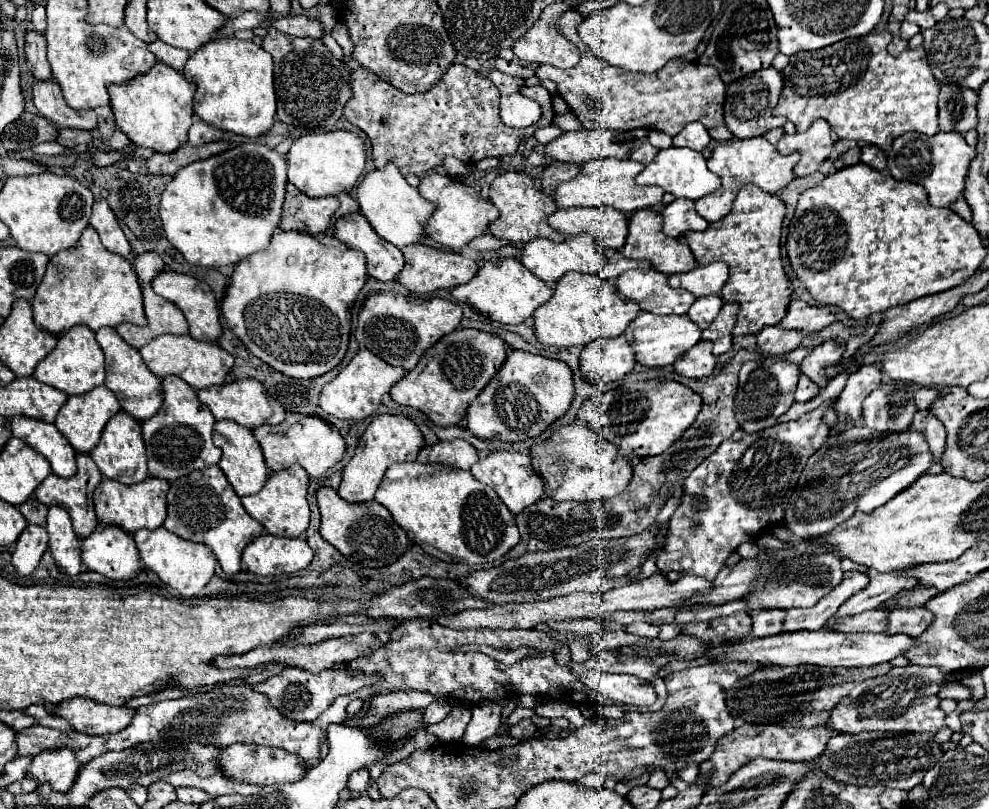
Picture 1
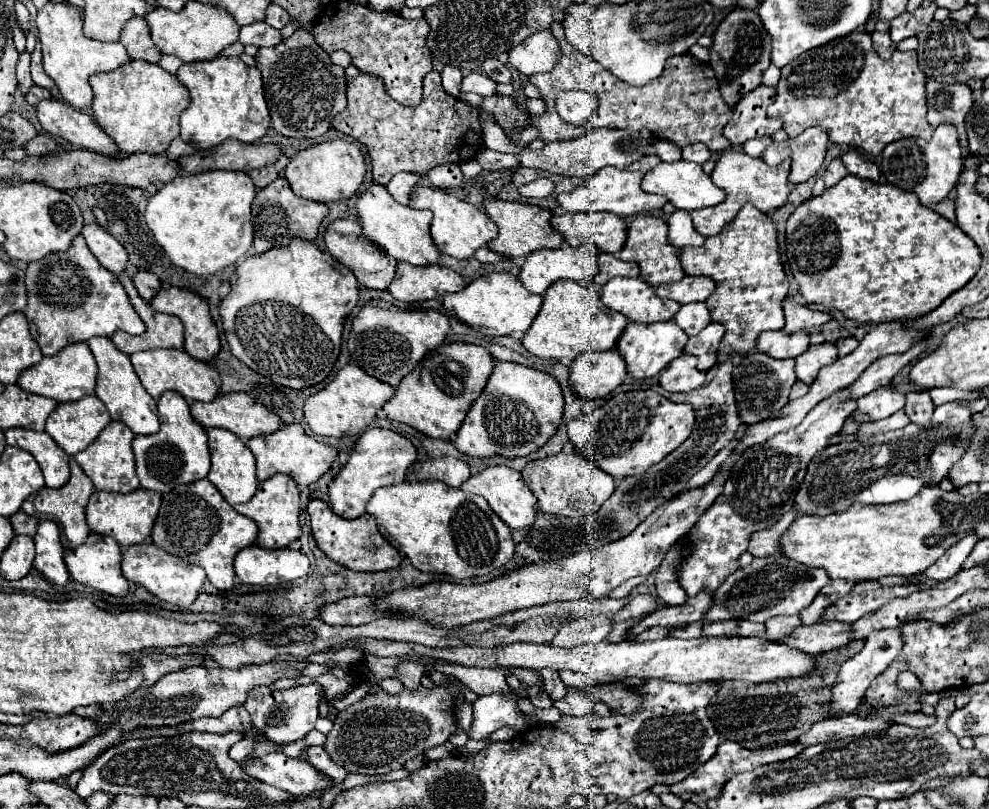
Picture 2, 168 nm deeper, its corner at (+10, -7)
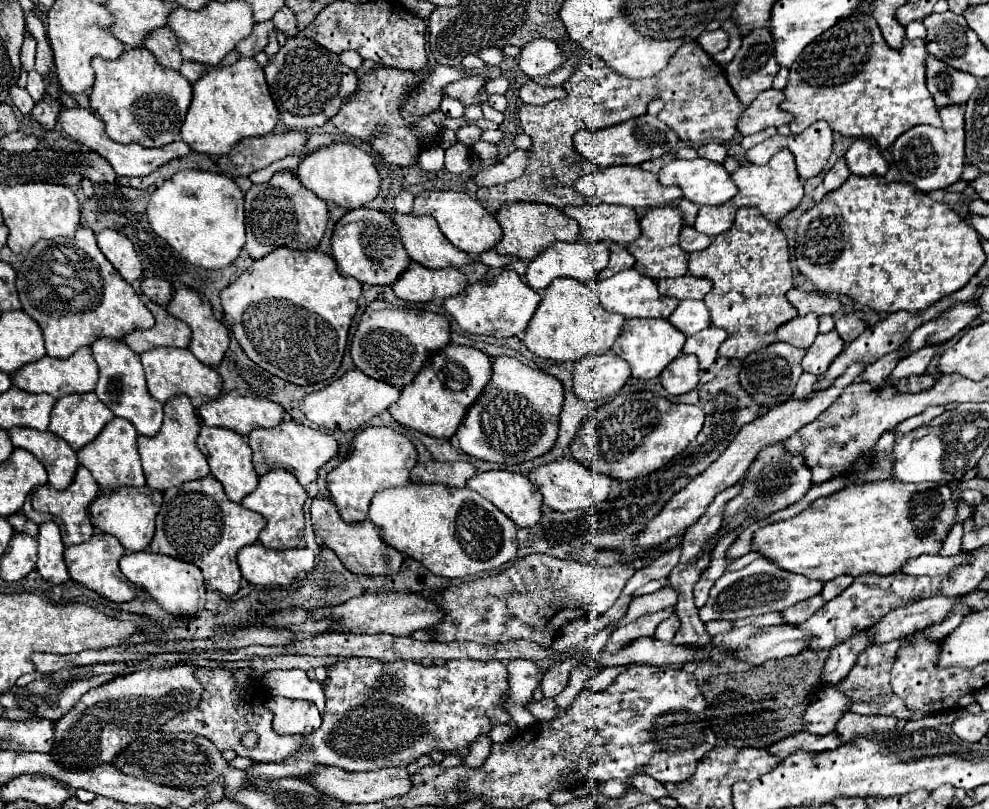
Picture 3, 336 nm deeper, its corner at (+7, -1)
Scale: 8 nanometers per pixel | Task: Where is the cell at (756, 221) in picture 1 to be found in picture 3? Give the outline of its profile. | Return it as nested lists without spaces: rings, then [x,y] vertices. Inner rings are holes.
[[[740,207],[736,211],[734,225],[726,233],[716,235],[706,249],[690,253],[688,271],[694,277],[708,277],[714,283],[712,291],[704,297],[704,303],[712,315],[712,323],[716,327],[726,329],[728,333],[726,341],[718,349],[718,355],[726,359],[744,359],[748,353],[774,343],[776,327],[798,315],[798,311],[786,299],[788,289],[792,289],[792,269],[790,269],[786,235],[780,231],[776,223],[768,221],[756,207]]]

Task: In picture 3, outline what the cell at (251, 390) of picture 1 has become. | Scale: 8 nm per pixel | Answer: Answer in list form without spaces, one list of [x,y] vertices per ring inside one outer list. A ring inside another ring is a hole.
[[[228,393],[202,403],[198,415],[206,425],[226,427],[240,435],[248,435],[258,427],[276,427],[284,417],[284,409],[268,399],[252,399]]]

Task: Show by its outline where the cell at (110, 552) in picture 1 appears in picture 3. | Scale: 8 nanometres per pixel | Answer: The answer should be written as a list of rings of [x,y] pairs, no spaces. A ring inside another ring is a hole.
[[[96,533],[92,535],[88,541],[80,543],[80,545],[70,545],[66,547],[66,553],[64,553],[64,561],[66,561],[66,567],[70,571],[70,577],[96,591],[98,595],[110,599],[110,601],[116,601],[116,603],[122,603],[122,601],[130,601],[136,597],[136,587],[134,583],[130,583],[122,571],[118,569],[118,561],[120,557],[124,555],[124,547],[120,545],[120,541],[108,533]]]

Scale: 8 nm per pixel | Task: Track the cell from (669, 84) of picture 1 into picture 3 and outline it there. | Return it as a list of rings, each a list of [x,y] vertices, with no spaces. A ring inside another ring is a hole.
[[[570,39],[558,43],[566,61],[576,61],[574,73],[570,75],[564,85],[576,85],[568,89],[568,97],[562,101],[550,101],[546,105],[522,105],[518,111],[520,125],[526,135],[532,137],[532,161],[526,167],[524,175],[516,181],[496,185],[496,187],[482,187],[478,189],[478,201],[484,203],[486,209],[492,213],[508,201],[534,201],[546,203],[556,209],[564,209],[568,205],[582,205],[584,199],[576,195],[574,181],[586,173],[596,171],[594,163],[584,163],[572,147],[572,135],[580,129],[604,129],[628,119],[640,117],[646,113],[650,101],[662,99],[664,107],[660,111],[660,119],[676,131],[680,141],[688,145],[702,145],[708,141],[728,141],[736,135],[736,121],[744,111],[744,105],[734,95],[732,87],[728,87],[724,69],[694,41],[680,47],[668,67],[660,71],[660,75],[648,79],[628,79],[612,71],[600,57],[588,53],[580,45]],[[556,177],[558,185],[552,189],[542,189],[542,179]]]

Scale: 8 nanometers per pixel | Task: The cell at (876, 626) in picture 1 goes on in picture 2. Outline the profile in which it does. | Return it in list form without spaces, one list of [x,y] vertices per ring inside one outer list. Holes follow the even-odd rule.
[[[821,621],[817,625],[801,625],[793,629],[793,633],[787,633],[781,639],[775,639],[779,643],[785,643],[793,649],[801,649],[803,653],[817,655],[823,651],[831,651],[837,647],[847,645],[851,639],[851,625],[845,625],[841,621]]]

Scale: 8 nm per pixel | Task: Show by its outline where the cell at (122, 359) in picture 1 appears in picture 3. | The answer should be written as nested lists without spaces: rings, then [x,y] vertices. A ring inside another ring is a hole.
[[[108,337],[96,339],[92,343],[92,351],[94,351],[94,359],[100,367],[100,379],[94,389],[98,399],[108,409],[112,409],[112,413],[116,417],[128,419],[140,435],[148,435],[148,437],[156,435],[162,425],[162,405],[146,389],[140,355],[134,353],[132,349],[128,349],[126,343],[122,343],[120,339],[108,339]]]

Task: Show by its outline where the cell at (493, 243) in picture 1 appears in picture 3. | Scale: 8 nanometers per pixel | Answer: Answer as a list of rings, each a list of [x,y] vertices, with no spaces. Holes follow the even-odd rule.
[[[490,249],[490,251],[484,251],[484,253],[480,255],[480,261],[486,263],[486,265],[490,265],[490,267],[508,267],[508,265],[514,261],[514,257],[510,257],[510,255],[500,255],[500,253],[496,253],[494,249]]]

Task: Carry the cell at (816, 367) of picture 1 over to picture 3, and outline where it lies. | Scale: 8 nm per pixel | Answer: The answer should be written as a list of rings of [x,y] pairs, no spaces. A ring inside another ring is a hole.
[[[836,331],[818,335],[802,359],[802,369],[816,377],[824,375],[828,371],[830,363],[842,353],[842,349],[844,349],[844,343],[842,343],[840,335],[836,335]]]

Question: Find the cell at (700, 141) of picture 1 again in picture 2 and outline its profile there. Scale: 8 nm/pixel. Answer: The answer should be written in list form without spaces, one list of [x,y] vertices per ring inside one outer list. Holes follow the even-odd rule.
[[[693,143],[693,145],[683,147],[683,159],[687,159],[687,161],[695,161],[695,163],[703,165],[705,161],[711,159],[711,151],[709,151],[703,143]]]

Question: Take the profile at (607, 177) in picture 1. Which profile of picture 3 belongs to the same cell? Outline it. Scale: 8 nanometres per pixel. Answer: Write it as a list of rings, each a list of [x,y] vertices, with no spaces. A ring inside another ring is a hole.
[[[612,165],[598,169],[596,173],[584,175],[574,183],[574,191],[586,199],[586,203],[610,203],[610,205],[624,205],[624,207],[660,207],[668,205],[682,197],[680,187],[664,187],[658,183],[656,175],[650,171],[640,169],[638,165]]]

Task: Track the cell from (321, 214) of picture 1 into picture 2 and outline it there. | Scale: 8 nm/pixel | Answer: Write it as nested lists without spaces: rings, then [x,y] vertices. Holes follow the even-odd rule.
[[[277,177],[267,187],[257,189],[257,197],[251,205],[253,231],[255,231],[255,237],[253,237],[255,255],[261,255],[261,253],[265,253],[273,247],[285,247],[295,237],[305,239],[305,241],[313,241],[317,237],[317,229],[319,229],[321,221],[327,217],[327,213],[329,213],[329,209],[327,209],[325,203],[317,203],[317,201],[297,197],[291,191],[285,177]]]

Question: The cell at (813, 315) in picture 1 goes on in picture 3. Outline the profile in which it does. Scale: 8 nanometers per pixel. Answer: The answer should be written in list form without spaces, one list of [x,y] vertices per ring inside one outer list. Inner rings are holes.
[[[790,289],[786,293],[788,301],[798,309],[798,315],[804,317],[808,313],[814,315],[834,315],[836,311],[840,311],[840,299],[836,295],[822,295],[816,291],[800,291],[800,289]]]

